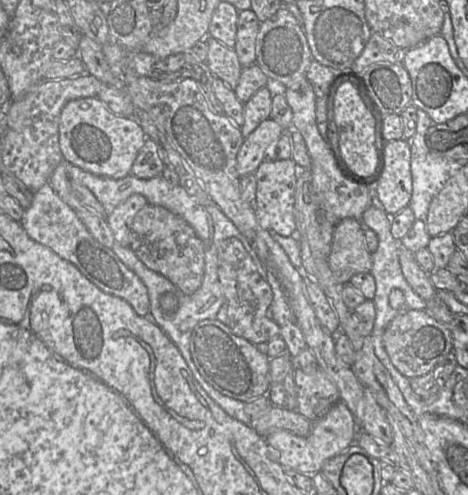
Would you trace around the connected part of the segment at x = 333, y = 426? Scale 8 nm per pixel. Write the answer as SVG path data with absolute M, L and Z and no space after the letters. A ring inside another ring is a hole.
M338 401L325 416L313 422L311 432L307 436L299 437L291 432L278 430L264 439L270 448L277 451L278 463L282 468L314 475L321 472L328 459L342 453L351 444L356 444L356 435L357 423L353 414L342 401Z

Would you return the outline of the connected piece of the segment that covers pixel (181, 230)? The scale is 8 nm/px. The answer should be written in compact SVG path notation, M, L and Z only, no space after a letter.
M148 203L135 215L128 246L150 270L169 279L184 295L193 293L204 274L204 248L194 229L170 210Z

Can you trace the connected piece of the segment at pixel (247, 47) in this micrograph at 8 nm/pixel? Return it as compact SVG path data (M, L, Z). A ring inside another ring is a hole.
M252 10L239 11L234 50L242 67L255 64L255 44L260 24Z

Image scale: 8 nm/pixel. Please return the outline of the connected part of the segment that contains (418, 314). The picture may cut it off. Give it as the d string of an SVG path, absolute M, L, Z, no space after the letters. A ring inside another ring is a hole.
M409 310L396 316L385 329L383 344L392 364L407 378L427 374L452 352L449 329L425 310Z

